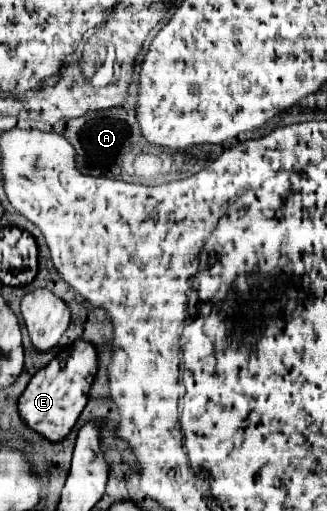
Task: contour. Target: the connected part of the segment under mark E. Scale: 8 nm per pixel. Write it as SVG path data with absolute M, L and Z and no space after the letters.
M77 340L73 346L61 350L45 368L41 368L17 402L17 412L23 424L39 432L49 442L61 442L75 426L79 414L89 400L89 388L97 372L97 350L85 340Z

